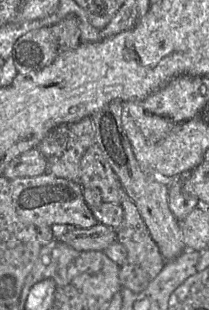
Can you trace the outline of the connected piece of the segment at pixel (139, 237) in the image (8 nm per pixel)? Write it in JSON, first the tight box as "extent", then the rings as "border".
{"extent":[116,193,166,292],"border":[[[123,193],[120,206],[124,211],[124,219],[121,226],[116,229],[117,241],[126,248],[126,259],[120,266],[119,283],[122,287],[133,292],[143,291],[149,283],[160,273],[165,266],[166,261],[162,257],[160,250],[152,239],[150,232],[141,217],[137,207],[132,200]]]}

